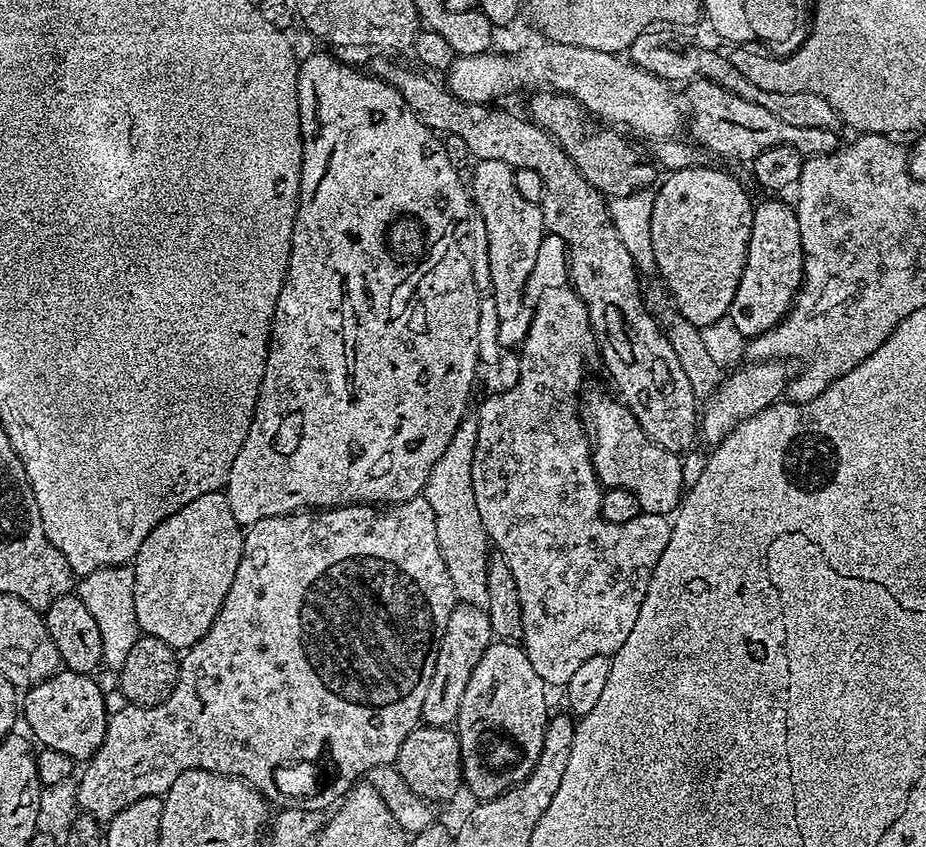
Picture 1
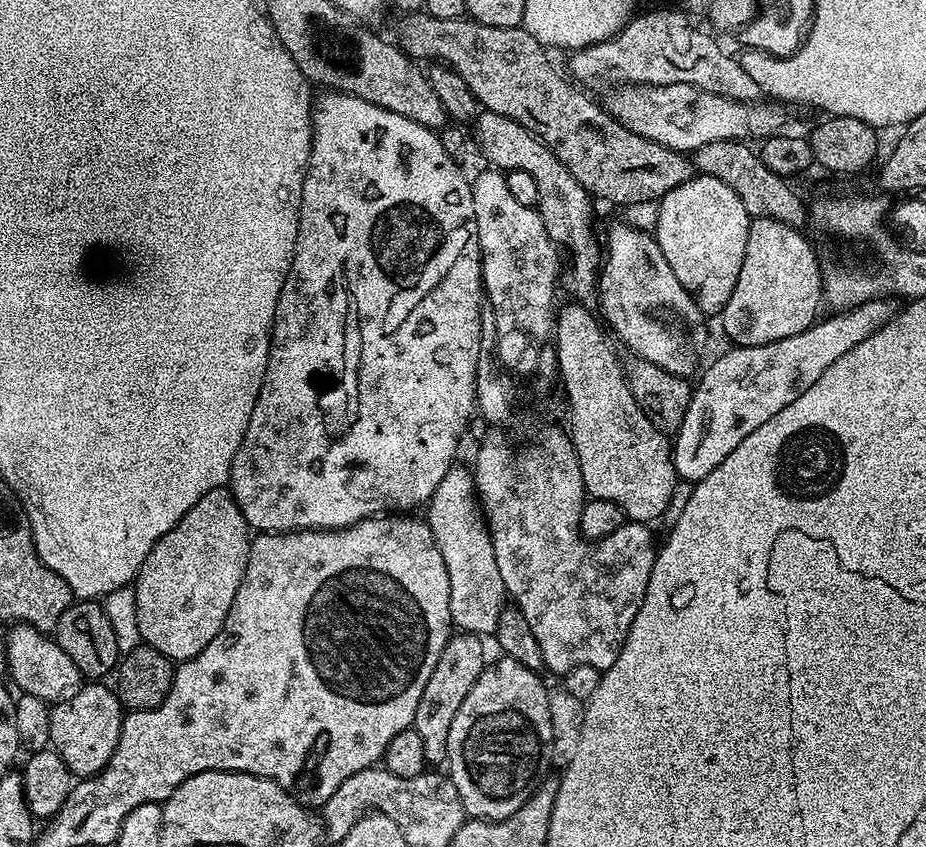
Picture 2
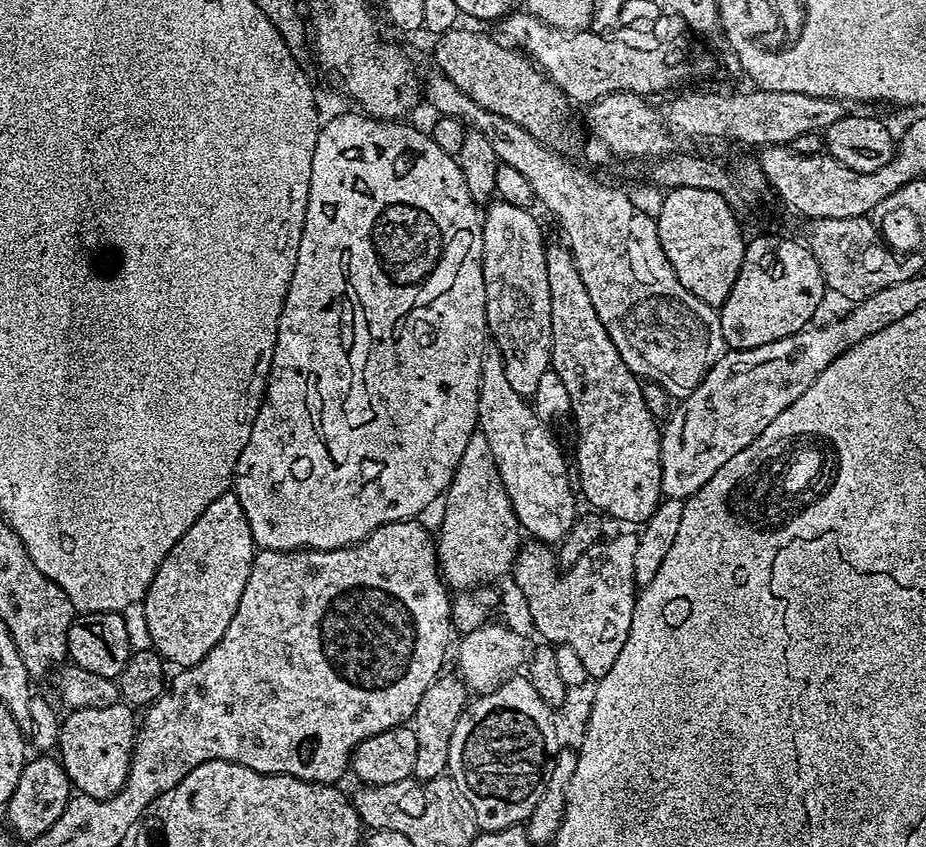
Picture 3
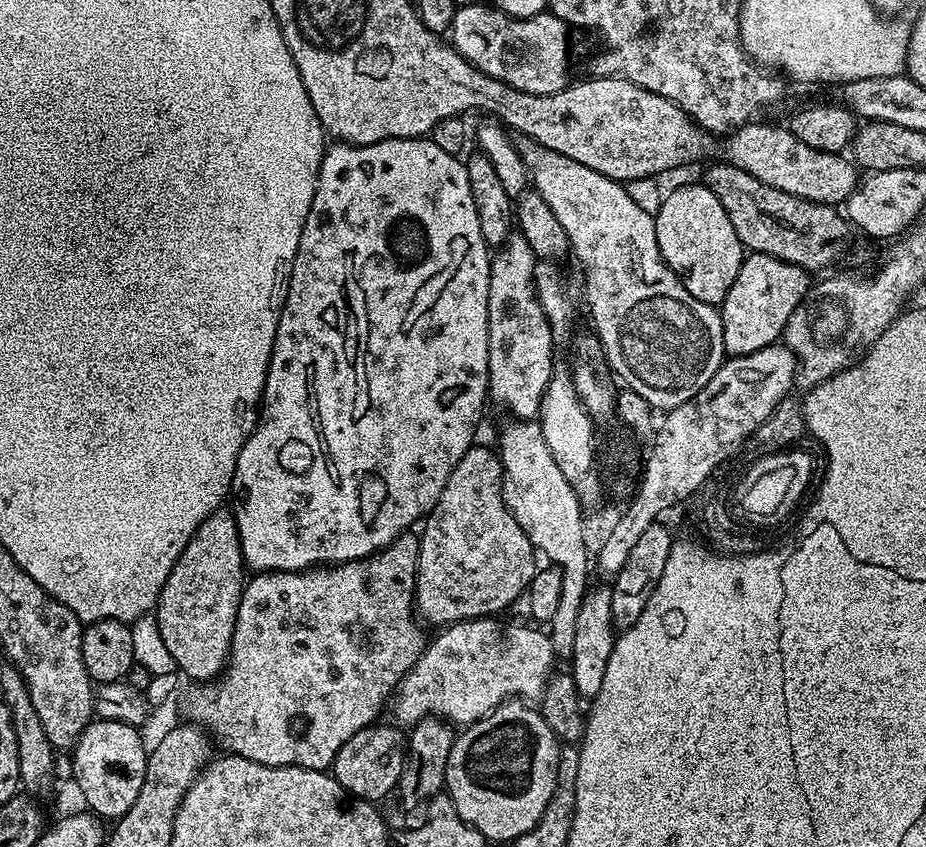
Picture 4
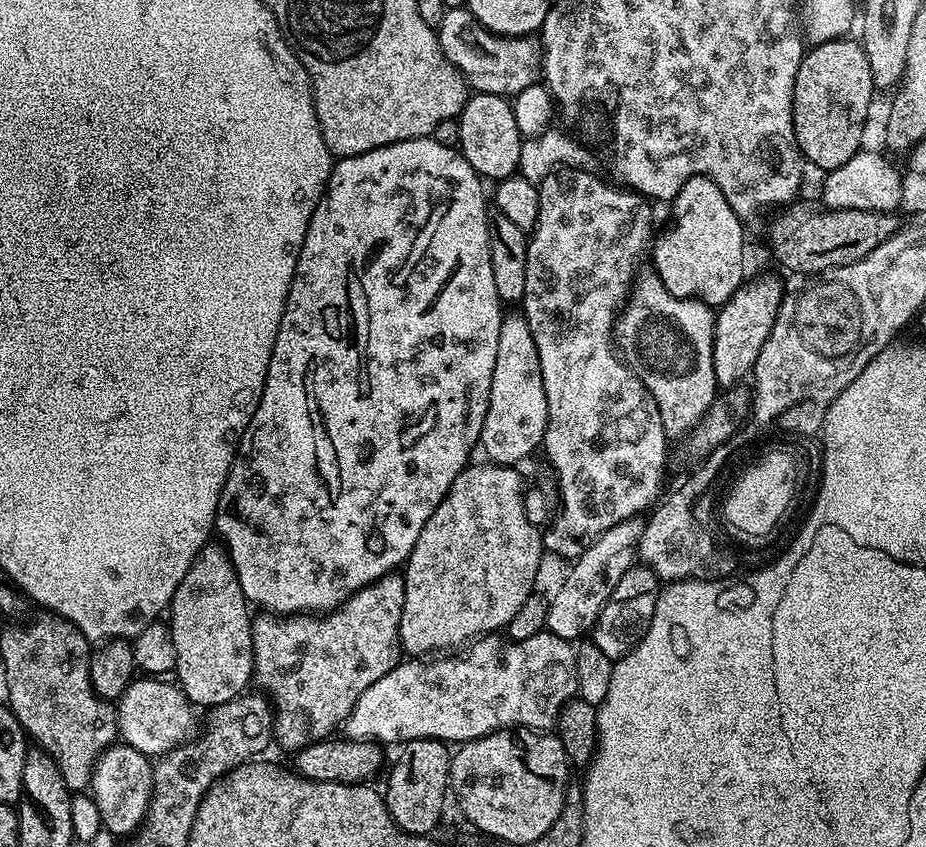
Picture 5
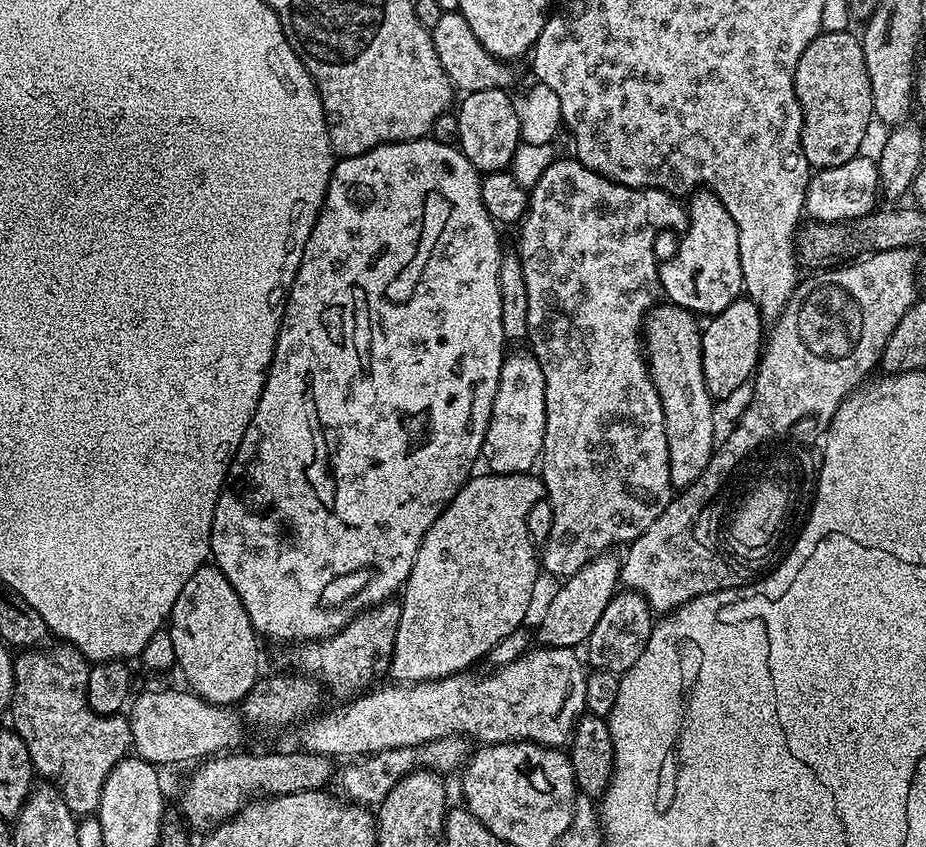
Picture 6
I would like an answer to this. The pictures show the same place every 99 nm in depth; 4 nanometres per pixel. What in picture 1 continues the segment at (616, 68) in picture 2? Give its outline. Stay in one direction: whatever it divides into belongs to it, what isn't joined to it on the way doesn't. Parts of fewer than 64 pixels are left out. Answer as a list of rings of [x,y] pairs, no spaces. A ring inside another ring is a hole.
[[[653,26],[647,32],[638,34],[638,38],[634,38],[630,49],[632,63],[669,82],[675,82],[675,80],[714,82],[718,86],[738,94],[738,98],[746,98],[746,102],[754,102],[758,106],[770,110],[770,114],[774,114],[774,118],[782,118],[782,122],[786,122],[786,126],[799,126],[802,130],[830,130],[831,132],[836,132],[841,127],[842,121],[838,110],[834,110],[834,106],[830,106],[830,102],[826,102],[826,98],[822,98],[822,94],[806,94],[806,90],[794,90],[793,92],[762,90],[758,86],[754,86],[754,82],[750,82],[746,78],[746,74],[742,74],[742,70],[738,70],[738,66],[734,66],[734,62],[730,62],[723,51],[715,52],[712,48],[691,44],[686,37],[679,36],[676,32],[679,31],[668,26]]]

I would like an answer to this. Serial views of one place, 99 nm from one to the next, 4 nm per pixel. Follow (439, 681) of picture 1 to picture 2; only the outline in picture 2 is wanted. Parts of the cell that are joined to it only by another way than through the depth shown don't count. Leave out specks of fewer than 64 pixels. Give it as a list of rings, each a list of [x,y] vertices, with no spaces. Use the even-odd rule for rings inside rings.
[[[457,631],[449,635],[446,646],[438,658],[438,666],[434,666],[434,674],[430,674],[430,682],[426,682],[426,690],[422,690],[422,698],[418,698],[414,727],[418,738],[422,738],[424,758],[429,765],[440,766],[447,761],[450,722],[454,722],[454,714],[458,714],[458,706],[462,706],[466,694],[470,694],[474,682],[478,682],[486,667],[483,642],[485,641],[479,635],[472,632]]]

